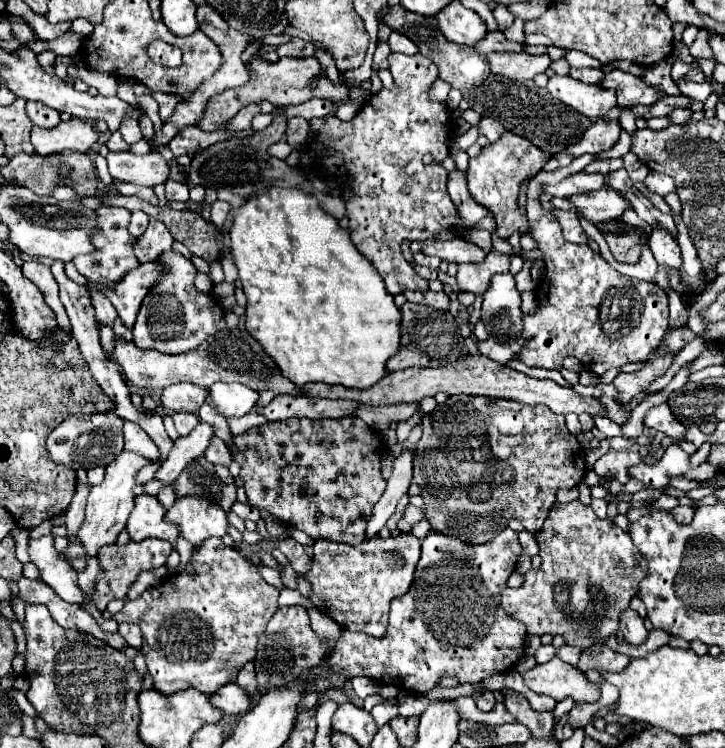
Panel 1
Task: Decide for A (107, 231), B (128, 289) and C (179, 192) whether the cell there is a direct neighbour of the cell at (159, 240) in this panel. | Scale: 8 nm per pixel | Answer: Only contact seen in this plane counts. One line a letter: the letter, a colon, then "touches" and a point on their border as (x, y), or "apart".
A: touches (134, 252)
B: touches (148, 261)
C: apart

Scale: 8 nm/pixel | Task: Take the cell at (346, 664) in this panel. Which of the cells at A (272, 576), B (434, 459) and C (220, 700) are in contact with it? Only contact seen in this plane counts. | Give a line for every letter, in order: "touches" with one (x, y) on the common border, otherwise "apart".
A: apart
B: touches (456, 538)
C: apart

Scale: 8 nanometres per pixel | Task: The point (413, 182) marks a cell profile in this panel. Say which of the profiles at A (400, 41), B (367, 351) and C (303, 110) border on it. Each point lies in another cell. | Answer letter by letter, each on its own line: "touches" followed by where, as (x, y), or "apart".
A: touches (405, 53)
B: touches (366, 257)
C: touches (319, 117)

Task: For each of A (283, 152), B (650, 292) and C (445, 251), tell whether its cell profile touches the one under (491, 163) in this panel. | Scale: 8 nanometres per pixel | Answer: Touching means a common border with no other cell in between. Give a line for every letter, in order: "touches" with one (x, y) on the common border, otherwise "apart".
A: apart
B: touches (527, 220)
C: apart

